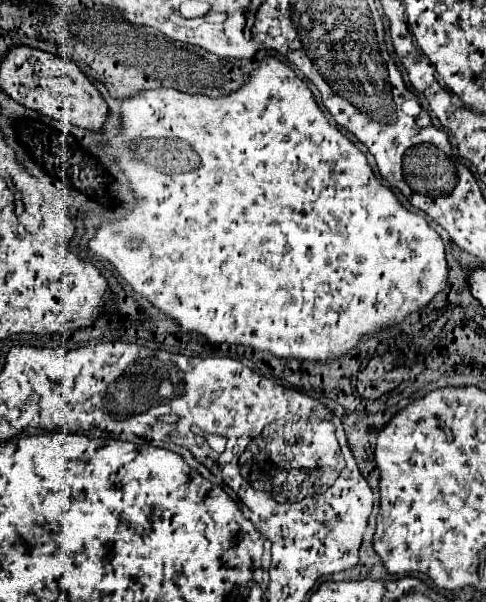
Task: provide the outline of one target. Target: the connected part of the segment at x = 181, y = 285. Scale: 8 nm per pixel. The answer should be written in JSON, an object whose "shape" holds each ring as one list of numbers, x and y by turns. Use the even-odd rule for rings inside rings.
{"shape":[[268,56,266,60,262,60,260,66,258,66,258,70,254,70,254,72,250,74,248,82,246,82,238,92,234,92,234,94,230,94,230,96,222,96,222,98,190,96,190,94,184,94,184,92,176,92,176,90,172,90,172,88,160,88,160,90,150,90,150,92,144,92,144,94,138,94,136,98,130,98,130,100,122,100,122,134,116,136,116,138,112,138,104,150,106,150,108,154,112,154,114,160,122,166,122,170,128,174,132,190,134,190,134,194,136,194,136,210,134,210,128,218,122,218,122,220,118,220,118,222,100,224,96,238,90,240,88,248,90,248,92,252,104,256,108,262,112,262,112,264,116,266,116,270,124,276,124,280,126,280,138,294,142,294,144,298,148,298,154,306,158,306,158,308,160,308,162,312,166,312,168,316,176,318,184,332,198,332,198,334,202,334,202,336,204,336,206,340,210,340,210,342,216,342,216,344,218,344,218,342,244,344,244,346,252,346,252,348,258,348,258,350,268,350,268,352,272,352,274,356,280,356,280,358,300,358,300,360,324,362,324,360,328,360,328,358,338,358,338,356,348,354,364,336,368,336,368,334,372,334,372,332,378,332,378,330,382,330,382,328,386,328,386,326,390,326,390,324,394,324,394,322,400,322,400,320,406,318,406,314,416,312,418,308,426,306,426,304,446,286,446,282,448,282,448,268,446,268,446,258,444,258,444,244,442,244,440,236,436,234,436,230,432,230,432,228,428,226,428,222,426,222,424,216,406,210,406,208,398,202,396,194,394,194,388,186,384,186,378,178,374,178,372,168,370,168,366,156,360,152,358,146,354,146,354,144,346,138,346,134,342,134,336,126,332,126,332,124,328,122,328,118,326,118,326,116,322,114,322,110,316,106,314,96,312,96,308,84,306,84,304,80,300,80,300,78,294,74,294,70,290,70,284,62,280,62,280,60,272,58,272,56],[188,144,190,144,190,148,196,152,196,156,200,158,200,166,196,166,194,170,188,168]]}

